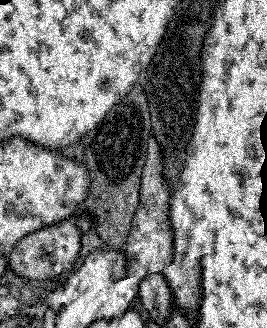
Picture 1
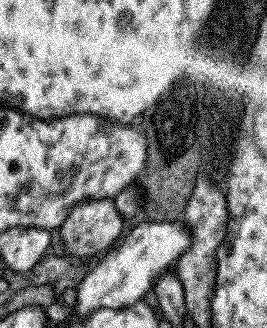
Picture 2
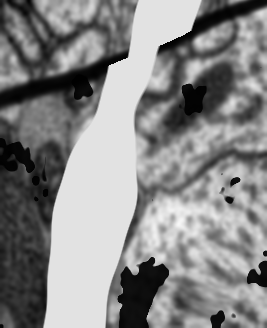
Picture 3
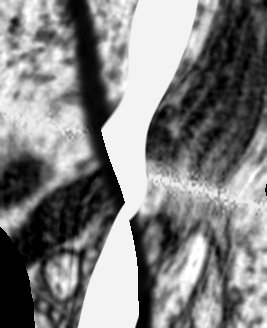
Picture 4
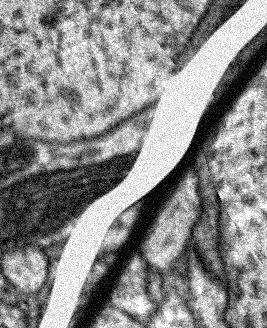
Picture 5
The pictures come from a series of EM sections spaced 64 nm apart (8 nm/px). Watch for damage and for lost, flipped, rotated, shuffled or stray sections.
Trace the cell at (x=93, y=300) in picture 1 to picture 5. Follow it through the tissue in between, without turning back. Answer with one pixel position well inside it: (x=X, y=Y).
(x=178, y=205)

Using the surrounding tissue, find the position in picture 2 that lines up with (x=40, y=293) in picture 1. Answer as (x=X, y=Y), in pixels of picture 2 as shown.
(x=80, y=269)

